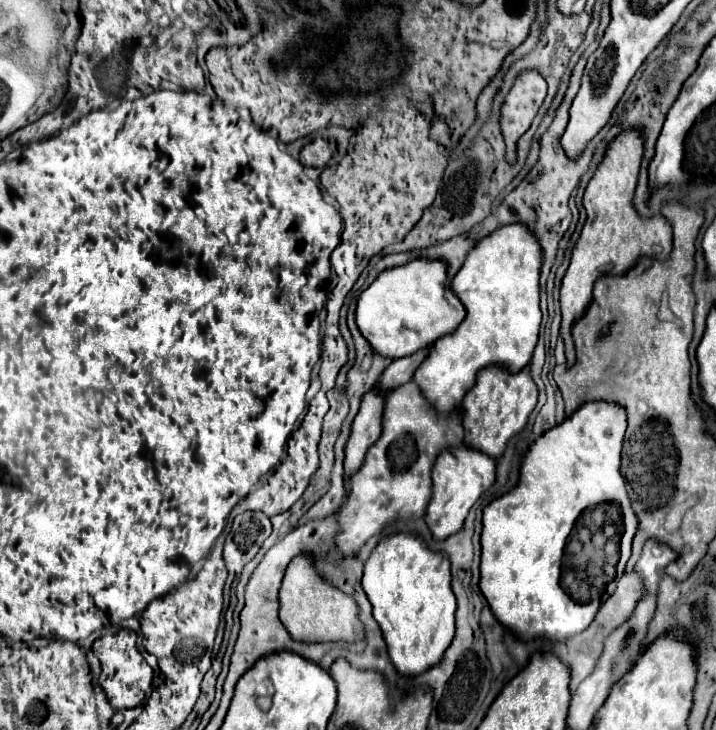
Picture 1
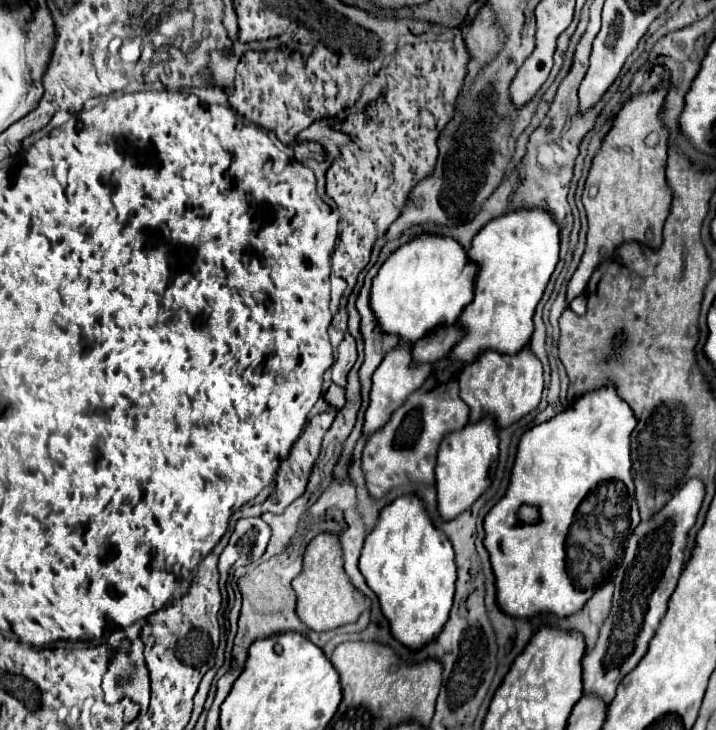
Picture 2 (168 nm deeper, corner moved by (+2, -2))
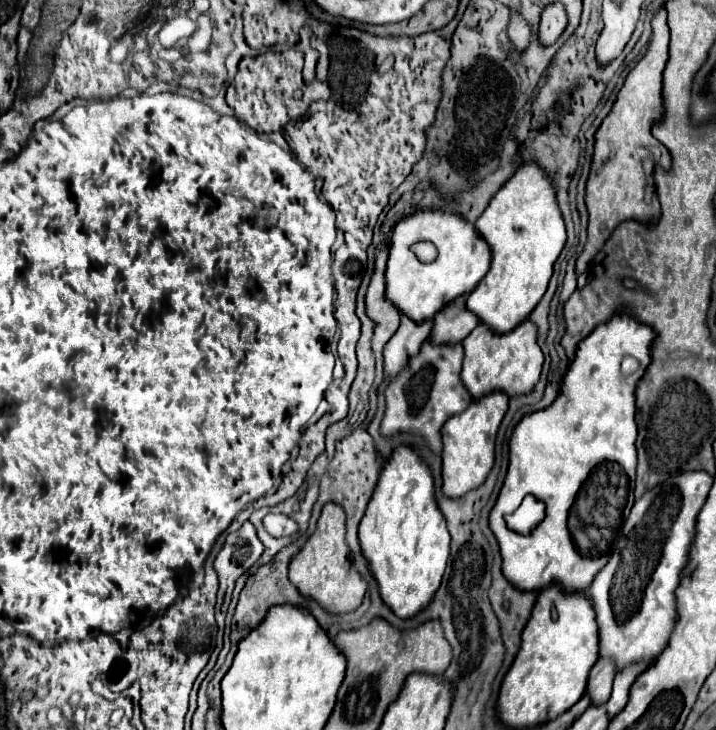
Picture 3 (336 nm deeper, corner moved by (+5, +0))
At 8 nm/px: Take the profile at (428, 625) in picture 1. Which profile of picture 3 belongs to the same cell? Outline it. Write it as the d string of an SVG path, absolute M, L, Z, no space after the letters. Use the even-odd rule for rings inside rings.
M407 445L397 447L381 467L377 487L373 489L373 495L365 509L365 517L361 519L359 525L359 541L363 547L363 555L367 557L369 567L379 583L381 597L395 615L403 619L413 617L431 601L431 595L435 595L435 587L439 587L439 579L443 577L447 565L449 535L447 535L445 519L435 501L431 469L413 447Z

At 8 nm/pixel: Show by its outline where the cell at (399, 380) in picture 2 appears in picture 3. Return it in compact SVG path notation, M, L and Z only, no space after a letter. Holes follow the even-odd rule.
M401 313L401 325L399 331L389 339L385 347L385 375L395 377L403 365L407 365L407 359L411 355L417 355L421 349L421 343L429 337L433 329L433 319L425 319L421 323L415 323L405 313Z

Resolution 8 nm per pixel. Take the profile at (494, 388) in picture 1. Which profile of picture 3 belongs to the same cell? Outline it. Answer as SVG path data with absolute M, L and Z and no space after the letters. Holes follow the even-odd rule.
M525 319L519 327L509 333L495 333L485 323L479 323L463 341L465 359L461 379L473 399L489 395L491 391L505 391L507 395L523 395L531 393L535 383L539 381L541 365L545 361L541 347L537 343L537 325L531 319Z

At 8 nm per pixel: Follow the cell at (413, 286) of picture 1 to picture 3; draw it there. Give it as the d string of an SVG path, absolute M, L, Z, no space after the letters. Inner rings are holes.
M421 209L401 219L391 235L391 251L387 261L387 299L395 303L405 315L415 321L433 317L445 303L459 295L471 293L477 283L487 275L491 263L491 249L487 241L477 233L475 225L465 221L459 213L447 213L441 209ZM417 241L433 241L437 247L437 259L433 263L421 263L411 245Z

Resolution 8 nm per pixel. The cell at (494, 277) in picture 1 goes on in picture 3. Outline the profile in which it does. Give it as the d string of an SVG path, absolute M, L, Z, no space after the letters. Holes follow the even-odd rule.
M537 163L521 165L515 171L515 175L507 183L503 183L503 187L493 195L491 203L487 205L483 215L477 219L475 227L489 243L493 251L493 259L491 259L491 269L485 275L485 279L479 281L479 285L469 293L467 309L475 311L477 317L483 323L489 323L493 331L507 333L507 331L513 331L513 327L517 327L519 323L523 323L523 319L529 317L529 313L535 309L535 305L545 295L549 279L553 275L553 265L567 241L563 215L555 199L553 181L547 177L543 167L539 167Z

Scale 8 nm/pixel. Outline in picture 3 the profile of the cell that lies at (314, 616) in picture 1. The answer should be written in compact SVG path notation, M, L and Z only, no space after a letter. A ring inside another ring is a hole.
M327 503L321 509L317 529L305 541L301 551L297 551L289 561L289 579L303 593L319 601L319 605L329 613L347 613L361 605L367 591L367 581L357 571L349 545L345 541L345 511L335 503Z

